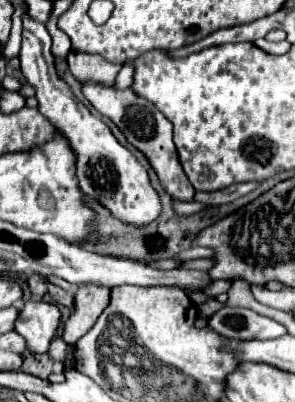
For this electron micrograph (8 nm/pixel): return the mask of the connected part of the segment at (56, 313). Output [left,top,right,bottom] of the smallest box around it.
[16,302,60,352]

